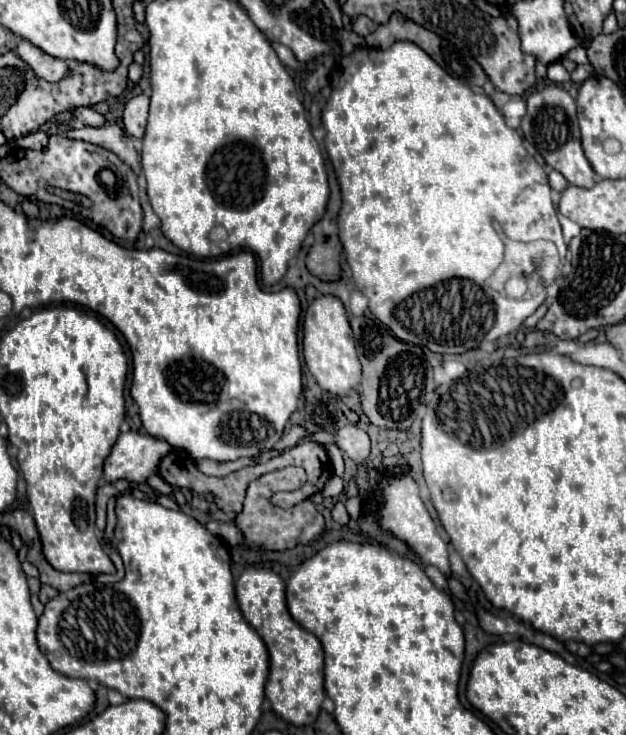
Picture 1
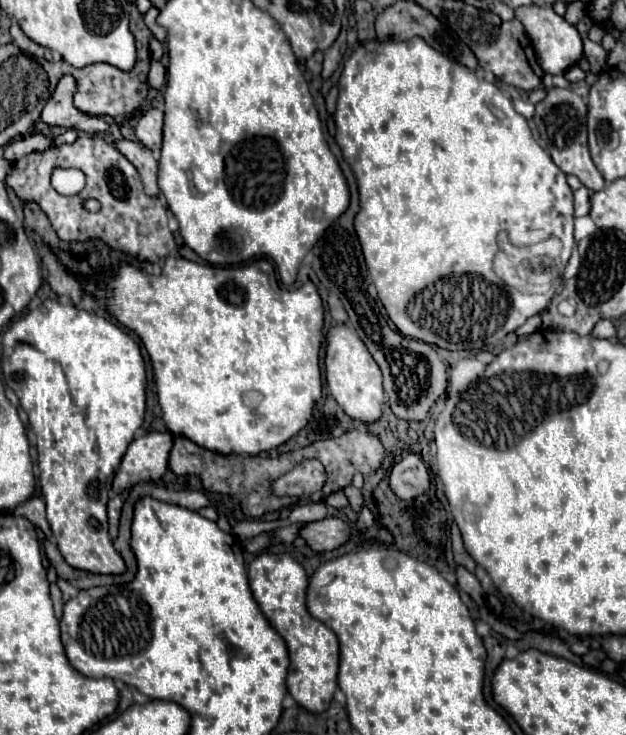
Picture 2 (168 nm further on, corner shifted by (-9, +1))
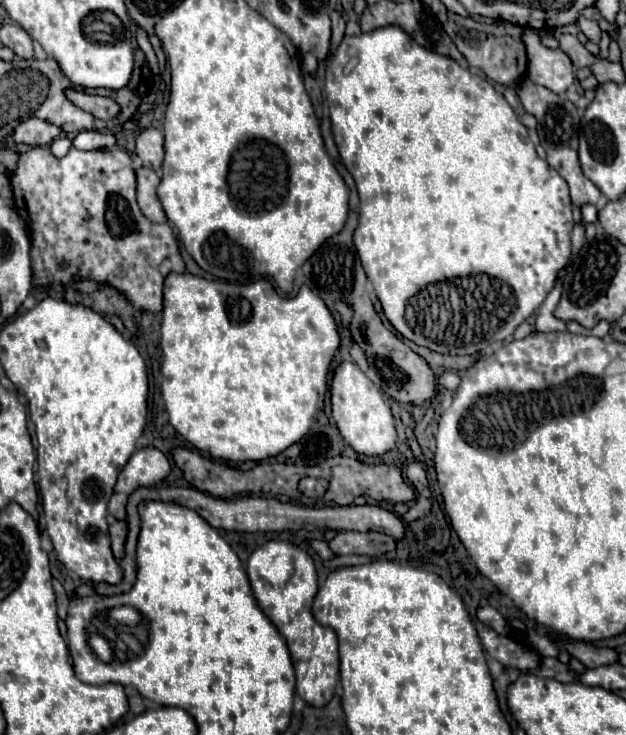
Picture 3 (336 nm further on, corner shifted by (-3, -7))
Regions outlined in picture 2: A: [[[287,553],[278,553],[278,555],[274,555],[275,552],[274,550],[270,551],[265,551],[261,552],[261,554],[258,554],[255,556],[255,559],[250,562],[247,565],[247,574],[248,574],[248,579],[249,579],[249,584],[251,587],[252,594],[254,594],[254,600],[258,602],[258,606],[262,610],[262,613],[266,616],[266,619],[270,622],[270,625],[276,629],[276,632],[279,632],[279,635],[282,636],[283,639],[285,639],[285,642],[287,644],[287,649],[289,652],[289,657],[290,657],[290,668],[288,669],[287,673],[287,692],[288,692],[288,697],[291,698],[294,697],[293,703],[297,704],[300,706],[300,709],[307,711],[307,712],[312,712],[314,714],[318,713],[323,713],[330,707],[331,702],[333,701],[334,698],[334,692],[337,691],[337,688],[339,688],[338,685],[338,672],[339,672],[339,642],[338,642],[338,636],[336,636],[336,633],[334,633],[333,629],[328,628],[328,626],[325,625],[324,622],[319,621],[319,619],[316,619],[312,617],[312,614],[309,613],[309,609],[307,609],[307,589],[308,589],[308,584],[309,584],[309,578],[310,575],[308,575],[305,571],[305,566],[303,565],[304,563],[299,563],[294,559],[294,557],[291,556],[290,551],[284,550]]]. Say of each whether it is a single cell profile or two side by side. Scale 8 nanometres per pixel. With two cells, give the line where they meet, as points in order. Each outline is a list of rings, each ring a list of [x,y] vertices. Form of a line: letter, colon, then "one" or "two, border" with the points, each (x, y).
A: one

